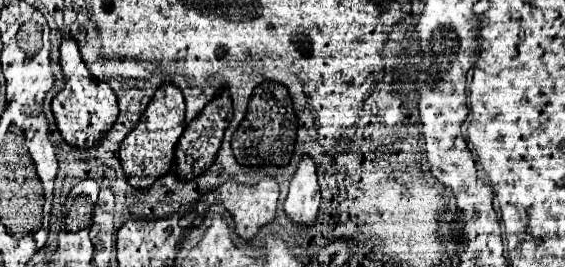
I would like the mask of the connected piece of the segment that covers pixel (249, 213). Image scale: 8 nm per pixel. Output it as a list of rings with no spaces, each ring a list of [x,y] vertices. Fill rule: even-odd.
[[[265,177],[253,187],[235,181],[227,181],[219,187],[219,203],[231,213],[235,233],[245,241],[251,241],[263,225],[275,219],[277,199],[279,185],[271,177]]]

